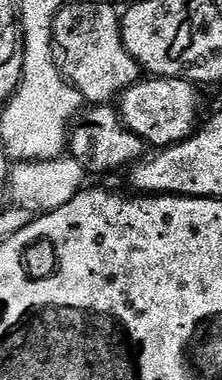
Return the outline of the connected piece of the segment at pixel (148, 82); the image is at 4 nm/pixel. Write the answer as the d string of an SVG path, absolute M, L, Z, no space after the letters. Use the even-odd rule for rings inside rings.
M144 77L126 89L118 99L120 122L125 123L135 135L142 137L152 149L173 147L190 138L197 130L196 118L200 115L200 95L197 84L186 79L161 79Z

